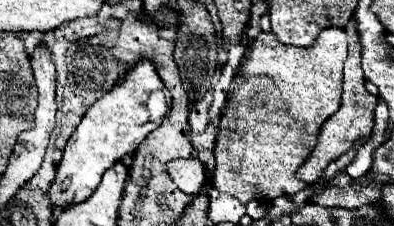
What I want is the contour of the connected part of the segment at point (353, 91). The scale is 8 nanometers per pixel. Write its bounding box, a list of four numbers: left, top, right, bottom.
[297,16,377,184]

